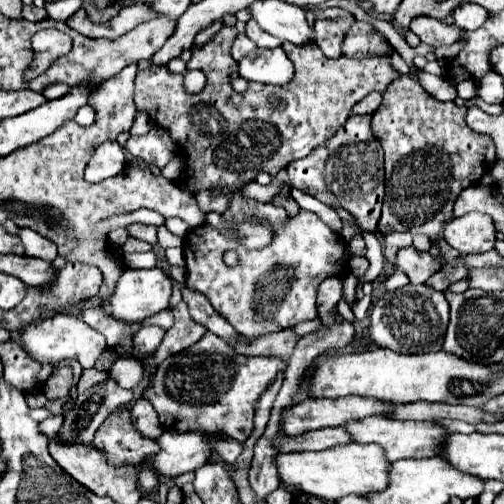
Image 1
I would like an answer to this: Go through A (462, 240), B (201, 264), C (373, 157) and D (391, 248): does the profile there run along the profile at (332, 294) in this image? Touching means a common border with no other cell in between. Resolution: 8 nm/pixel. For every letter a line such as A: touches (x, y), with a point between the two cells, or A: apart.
A: apart
B: touches (317, 288)
C: apart
D: apart

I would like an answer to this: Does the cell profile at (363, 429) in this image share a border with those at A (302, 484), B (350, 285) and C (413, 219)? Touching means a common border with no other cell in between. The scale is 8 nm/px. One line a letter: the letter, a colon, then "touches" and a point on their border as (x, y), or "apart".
A: touches (377, 445)
B: apart
C: apart

